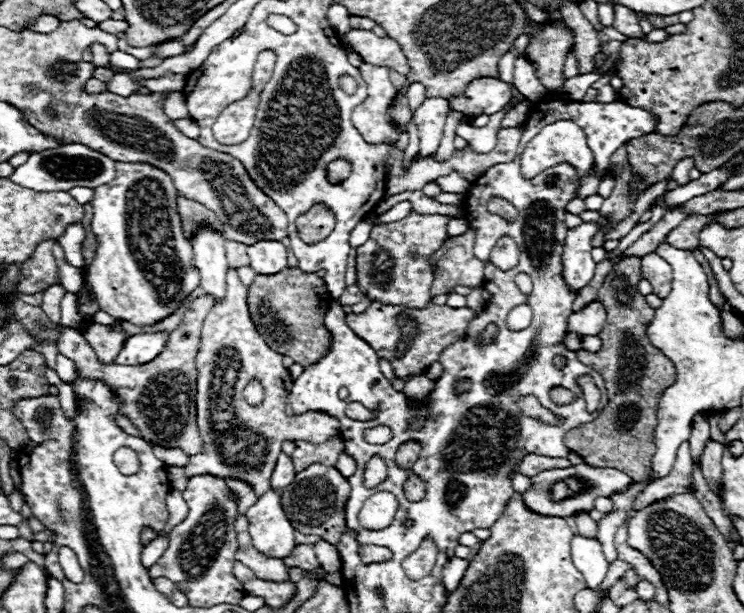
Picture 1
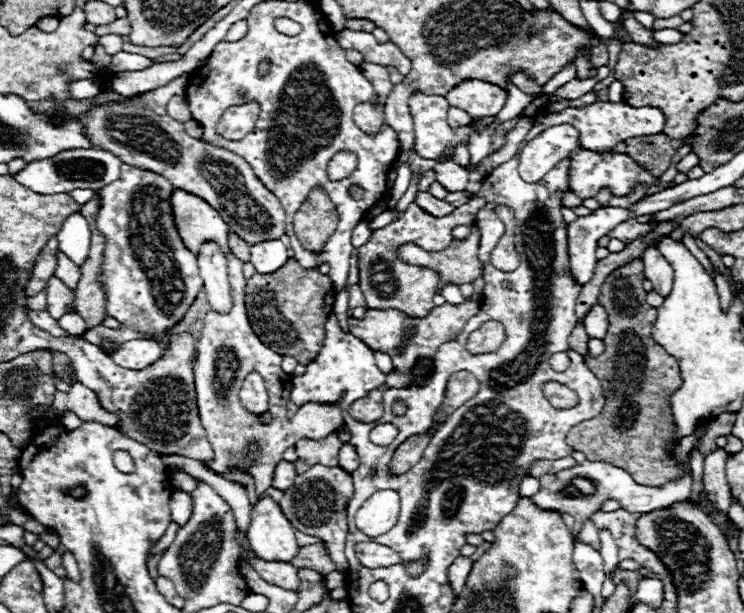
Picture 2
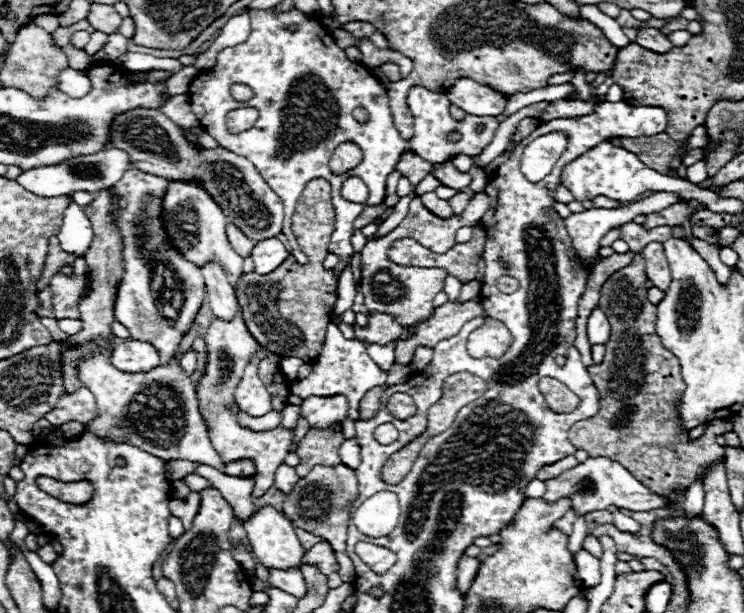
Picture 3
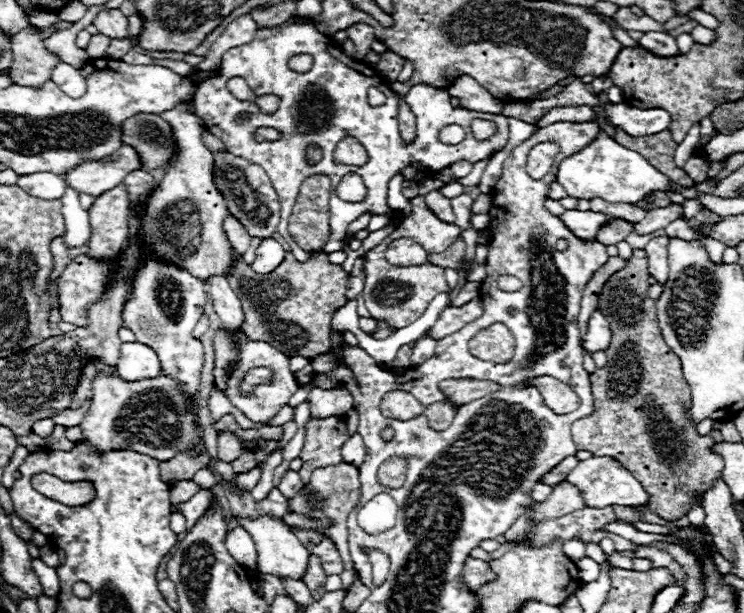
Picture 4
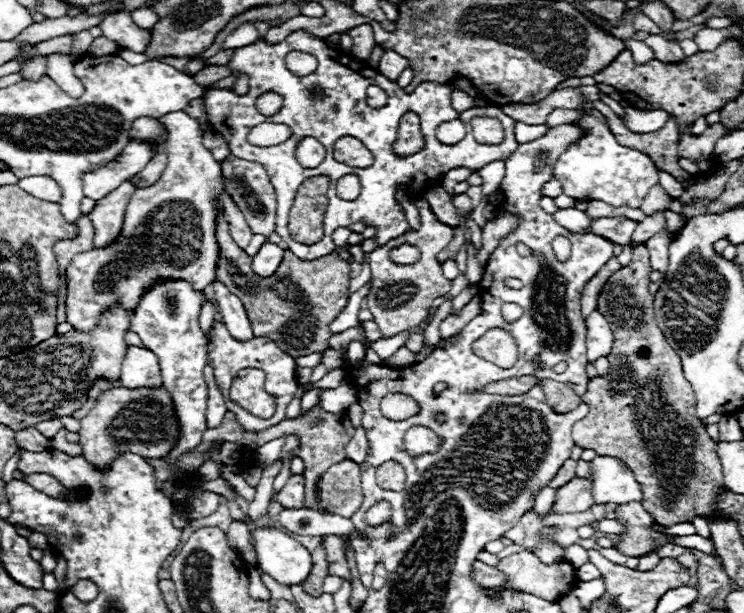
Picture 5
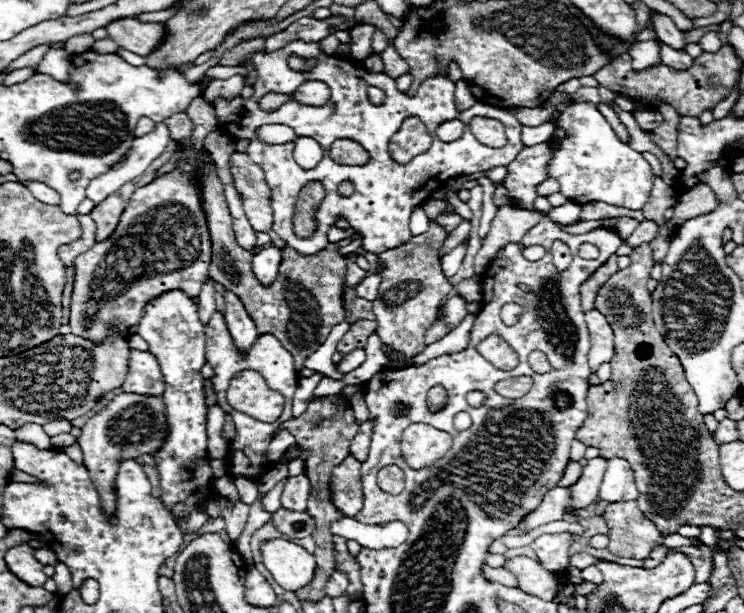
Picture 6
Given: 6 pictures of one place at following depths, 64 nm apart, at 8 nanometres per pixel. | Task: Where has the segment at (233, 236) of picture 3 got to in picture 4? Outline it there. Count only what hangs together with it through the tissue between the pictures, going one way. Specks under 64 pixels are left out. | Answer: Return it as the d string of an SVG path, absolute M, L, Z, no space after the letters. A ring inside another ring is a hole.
M230 212L224 220L224 232L226 232L226 238L230 240L230 244L234 246L236 252L246 252L246 248L250 246L252 236L246 232L246 228Z

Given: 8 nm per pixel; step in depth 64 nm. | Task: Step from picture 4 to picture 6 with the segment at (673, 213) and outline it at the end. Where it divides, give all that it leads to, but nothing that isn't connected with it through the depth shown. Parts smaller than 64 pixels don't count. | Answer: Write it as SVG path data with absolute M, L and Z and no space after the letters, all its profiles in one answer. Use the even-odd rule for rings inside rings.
M644 220L644 222L640 222L640 226L628 236L626 244L632 246L632 248L636 248L636 246L640 246L640 244L644 244L644 242L650 242L650 240L656 236L656 232L658 232L658 226L656 226L654 222L650 222L650 220Z

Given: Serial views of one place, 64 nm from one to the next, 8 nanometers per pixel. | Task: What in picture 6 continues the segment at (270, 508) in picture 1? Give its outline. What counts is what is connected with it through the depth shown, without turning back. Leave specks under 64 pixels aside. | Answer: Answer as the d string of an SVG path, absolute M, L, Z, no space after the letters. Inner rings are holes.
M268 540L262 544L262 562L272 578L286 590L300 590L312 582L316 560L302 546L288 540Z

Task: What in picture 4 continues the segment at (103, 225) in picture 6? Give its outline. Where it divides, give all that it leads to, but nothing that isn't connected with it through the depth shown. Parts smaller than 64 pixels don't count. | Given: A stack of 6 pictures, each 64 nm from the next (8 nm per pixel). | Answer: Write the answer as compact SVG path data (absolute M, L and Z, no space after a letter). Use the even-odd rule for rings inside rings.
M124 184L96 198L90 214L90 256L114 258L126 246L128 236L128 192Z

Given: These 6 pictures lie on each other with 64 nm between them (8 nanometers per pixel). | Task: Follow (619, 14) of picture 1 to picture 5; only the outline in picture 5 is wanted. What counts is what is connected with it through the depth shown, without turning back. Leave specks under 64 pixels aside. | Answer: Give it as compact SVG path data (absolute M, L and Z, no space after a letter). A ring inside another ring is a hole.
M650 34L644 42L656 52L656 58L658 58L660 62L676 64L676 62L686 60L686 54L684 54L682 48L678 46L678 42L668 42L668 40L664 40L660 34Z

